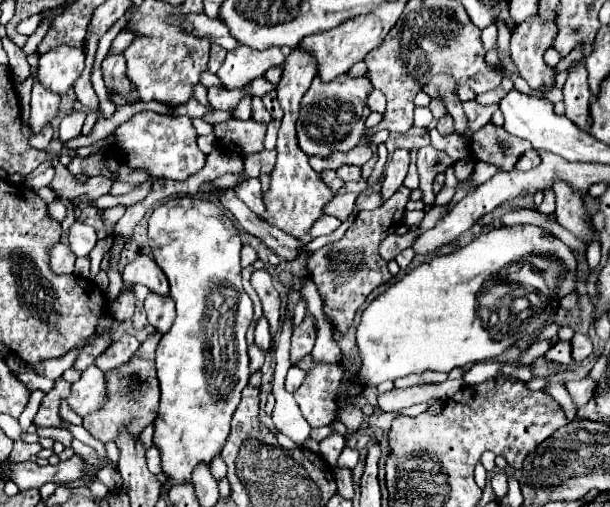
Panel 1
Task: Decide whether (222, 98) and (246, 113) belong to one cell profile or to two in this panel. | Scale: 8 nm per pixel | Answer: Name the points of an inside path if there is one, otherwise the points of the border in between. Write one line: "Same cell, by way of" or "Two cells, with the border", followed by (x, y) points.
Two cells, with the border (232, 111), (234, 108), (237, 107), (240, 101), (248, 95)

